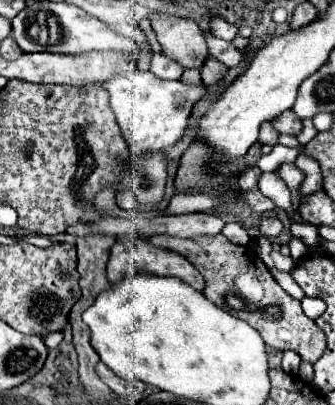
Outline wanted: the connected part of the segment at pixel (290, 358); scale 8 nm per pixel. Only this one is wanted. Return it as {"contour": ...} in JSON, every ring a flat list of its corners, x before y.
{"contour":[[285,351,285,355,283,355,283,369,285,369,287,373,297,375,297,373,299,373,299,363,301,363,299,353,295,353,295,351]]}

